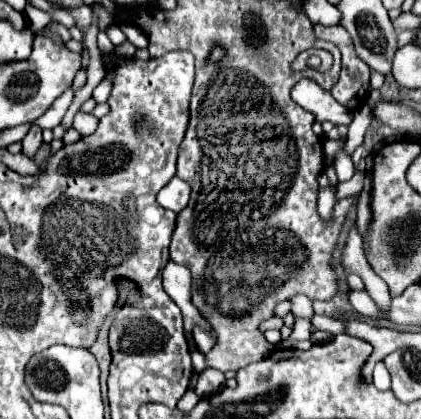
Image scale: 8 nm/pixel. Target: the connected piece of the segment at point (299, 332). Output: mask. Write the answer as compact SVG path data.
M295 318L295 326L293 326L291 336L285 338L279 346L283 346L283 348L295 348L293 344L301 342L305 338L311 338L311 322L305 320L305 318Z

